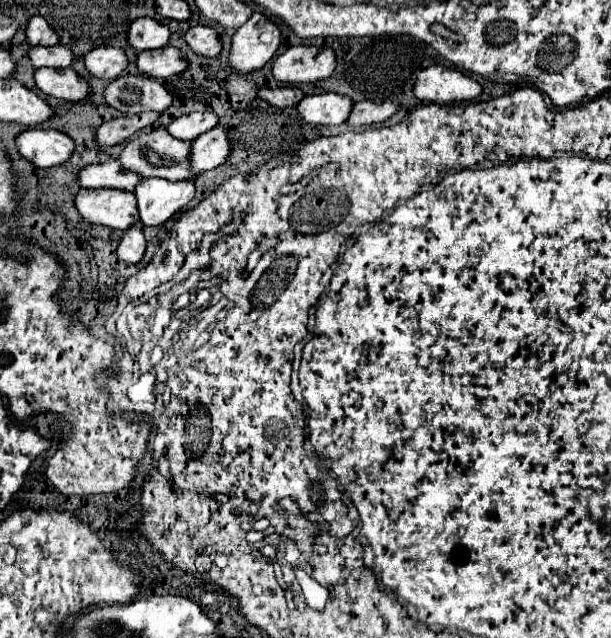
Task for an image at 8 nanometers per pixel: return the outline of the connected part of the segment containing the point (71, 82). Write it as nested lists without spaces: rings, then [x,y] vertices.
[[[39,68],[35,72],[35,84],[47,94],[67,102],[81,102],[89,98],[91,86],[83,80],[73,68],[55,70],[55,68]]]

